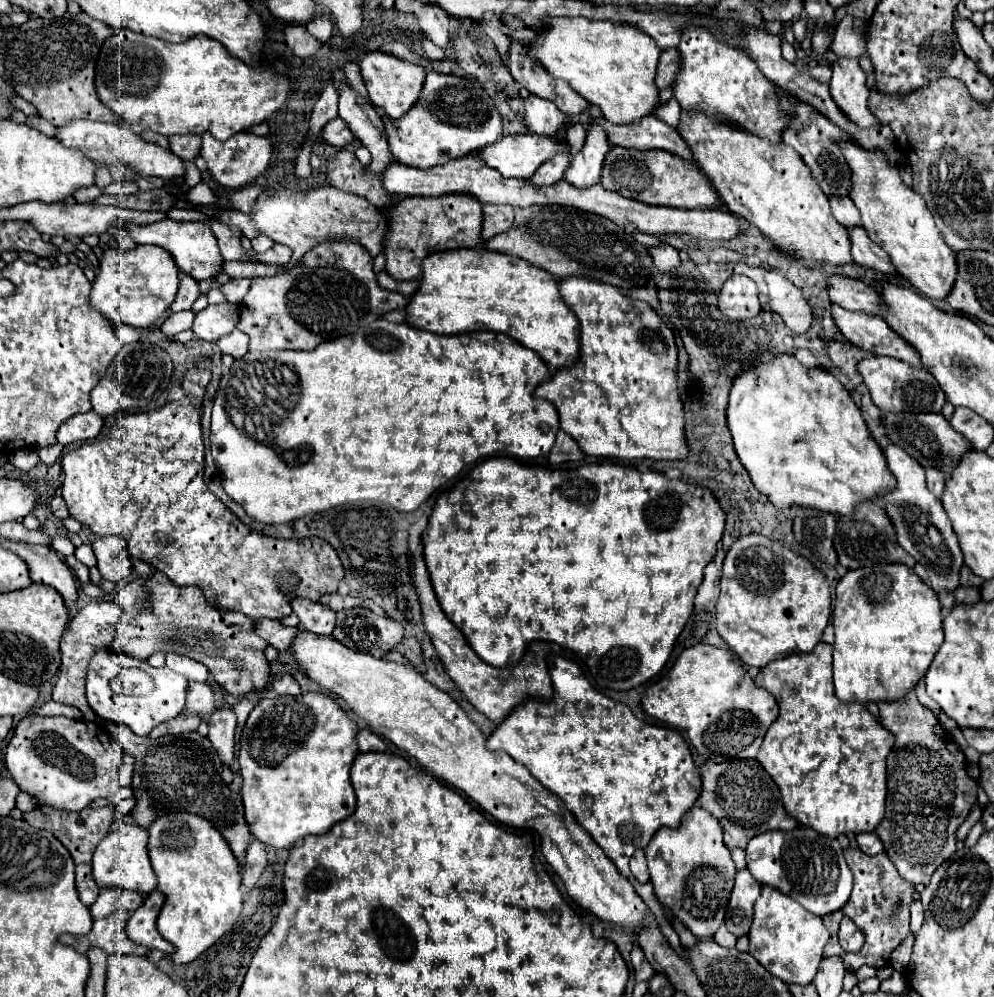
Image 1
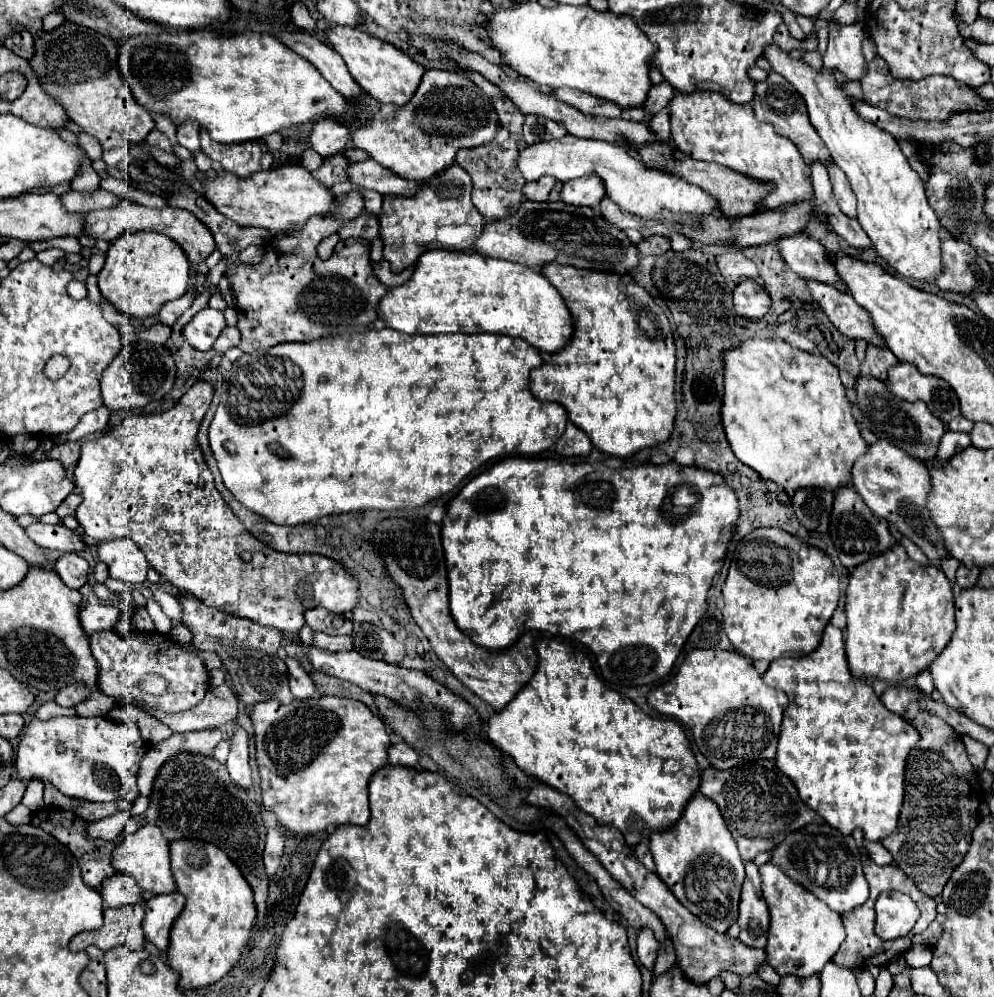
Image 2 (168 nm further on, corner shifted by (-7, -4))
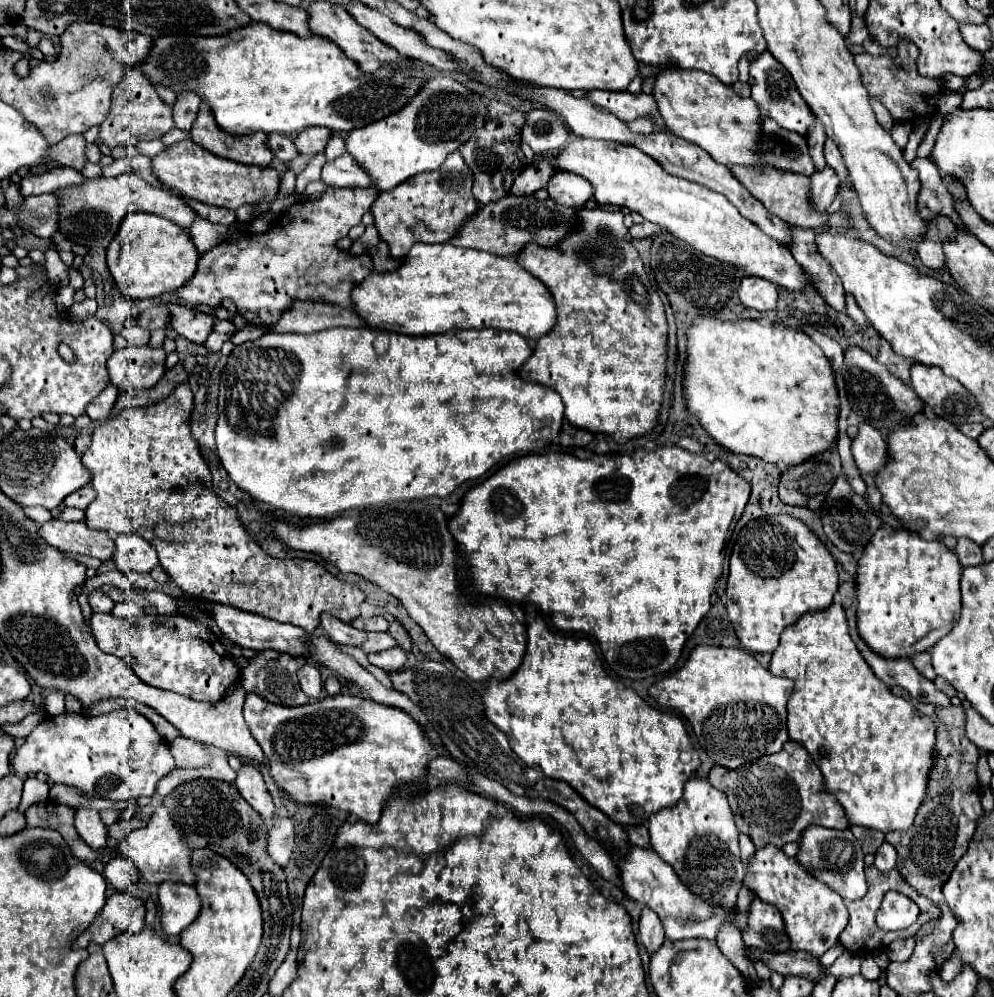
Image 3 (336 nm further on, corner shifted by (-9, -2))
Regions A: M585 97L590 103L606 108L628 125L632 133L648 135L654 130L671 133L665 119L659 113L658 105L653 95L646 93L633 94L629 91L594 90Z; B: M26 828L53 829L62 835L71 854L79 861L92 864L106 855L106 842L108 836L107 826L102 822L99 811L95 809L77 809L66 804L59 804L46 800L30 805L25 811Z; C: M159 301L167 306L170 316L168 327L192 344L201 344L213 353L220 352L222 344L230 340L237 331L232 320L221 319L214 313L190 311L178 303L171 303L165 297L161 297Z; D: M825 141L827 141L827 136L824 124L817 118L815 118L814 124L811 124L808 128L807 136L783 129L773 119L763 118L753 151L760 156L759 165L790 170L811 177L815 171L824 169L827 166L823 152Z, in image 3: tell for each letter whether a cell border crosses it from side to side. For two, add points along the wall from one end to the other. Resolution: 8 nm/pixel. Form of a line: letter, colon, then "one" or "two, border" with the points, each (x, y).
A: two, border (626, 123), (635, 119), (648, 120), (655, 129)
B: two, border (75, 810), (74, 825), (77, 834), (92, 849), (105, 850)
C: two, border (216, 316), (213, 319), (205, 341), (201, 344)
D: two, border (807, 136), (808, 152), (816, 170)

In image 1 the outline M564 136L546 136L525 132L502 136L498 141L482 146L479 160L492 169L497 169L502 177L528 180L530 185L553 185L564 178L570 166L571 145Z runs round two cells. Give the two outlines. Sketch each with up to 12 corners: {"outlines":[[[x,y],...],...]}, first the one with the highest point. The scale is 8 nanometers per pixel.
{"outlines":[[[525,132],[482,146],[479,160],[502,177],[528,180],[564,136]],[[558,153],[528,179],[530,185],[553,185],[564,178],[570,155]]]}

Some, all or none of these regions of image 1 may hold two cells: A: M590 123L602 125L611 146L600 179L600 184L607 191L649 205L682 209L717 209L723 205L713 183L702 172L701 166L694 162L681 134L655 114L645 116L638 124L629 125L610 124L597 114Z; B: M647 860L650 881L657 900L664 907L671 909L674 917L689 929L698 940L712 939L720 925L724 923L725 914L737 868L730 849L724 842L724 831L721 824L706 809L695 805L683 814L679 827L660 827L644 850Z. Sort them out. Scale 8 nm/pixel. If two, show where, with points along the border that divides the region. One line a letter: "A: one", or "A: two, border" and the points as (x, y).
A: two, border (611, 147), (620, 145), (640, 150), (657, 148), (693, 161)
B: one

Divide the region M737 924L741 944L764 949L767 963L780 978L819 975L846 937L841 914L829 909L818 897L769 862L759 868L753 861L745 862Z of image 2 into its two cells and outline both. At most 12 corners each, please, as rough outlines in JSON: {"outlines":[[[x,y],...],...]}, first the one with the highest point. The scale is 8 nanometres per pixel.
{"outlines":[[[745,862],[738,940],[764,949],[769,909],[760,870]],[[759,867],[777,975],[819,975],[841,914],[783,871]]]}

